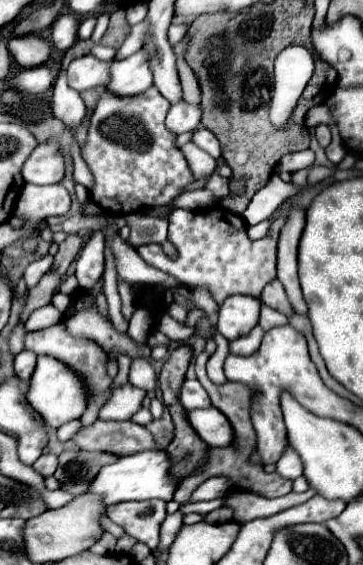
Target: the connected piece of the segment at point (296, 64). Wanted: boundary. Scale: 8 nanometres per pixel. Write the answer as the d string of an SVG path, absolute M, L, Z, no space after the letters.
M289 46L277 54L269 104L270 120L276 128L285 128L313 68L313 54L305 46Z

